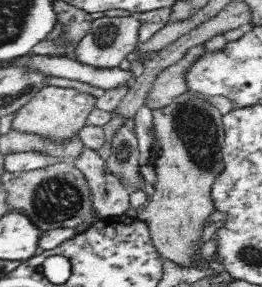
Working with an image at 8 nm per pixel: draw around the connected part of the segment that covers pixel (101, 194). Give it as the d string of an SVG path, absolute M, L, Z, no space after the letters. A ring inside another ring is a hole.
M85 147L72 163L84 174L93 201L94 213L98 217L117 216L130 207L131 189L125 187L119 177L107 171L106 162L96 149Z

